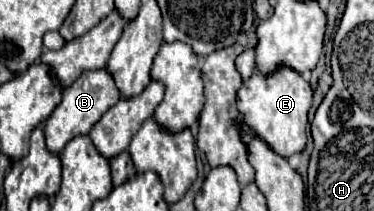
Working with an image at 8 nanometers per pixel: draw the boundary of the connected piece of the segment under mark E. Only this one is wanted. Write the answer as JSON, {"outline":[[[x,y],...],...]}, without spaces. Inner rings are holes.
{"outline":[[[280,65],[276,71],[268,75],[254,71],[252,77],[242,81],[238,89],[238,109],[244,117],[244,123],[248,123],[252,127],[252,133],[260,135],[282,157],[290,157],[292,153],[304,151],[310,105],[310,83],[298,71],[286,65]]]}

